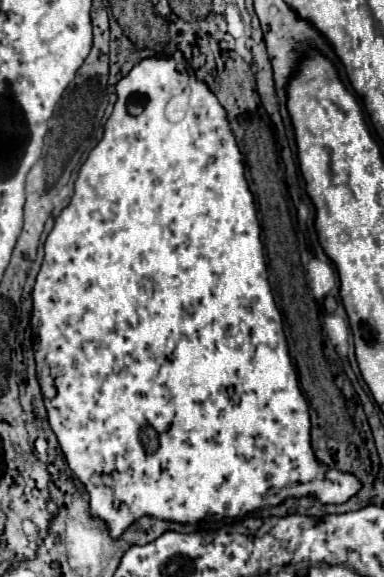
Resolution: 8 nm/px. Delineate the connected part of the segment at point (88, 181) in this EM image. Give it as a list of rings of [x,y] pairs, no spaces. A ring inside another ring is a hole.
[[[175,51],[173,57],[141,59],[123,79],[117,81],[115,89],[117,101],[105,123],[103,137],[79,167],[71,203],[55,217],[55,225],[47,235],[45,259],[33,287],[31,313],[37,373],[39,377],[41,373],[47,373],[55,391],[45,397],[49,425],[57,435],[71,471],[89,493],[91,515],[101,519],[111,537],[117,539],[135,519],[143,515],[195,525],[199,521],[243,517],[259,509],[275,507],[285,499],[313,497],[323,505],[345,503],[361,489],[361,483],[355,475],[341,473],[321,463],[311,449],[309,405],[299,389],[297,373],[293,369],[283,333],[283,319],[271,295],[255,201],[245,179],[243,157],[231,131],[225,107],[217,101],[213,91],[195,77],[195,71],[187,65],[181,51]],[[131,93],[143,93],[147,97],[147,105],[139,117],[131,117],[125,111],[123,99]],[[141,427],[153,427],[157,431],[157,447],[153,453],[145,449],[143,441],[139,441]]]

